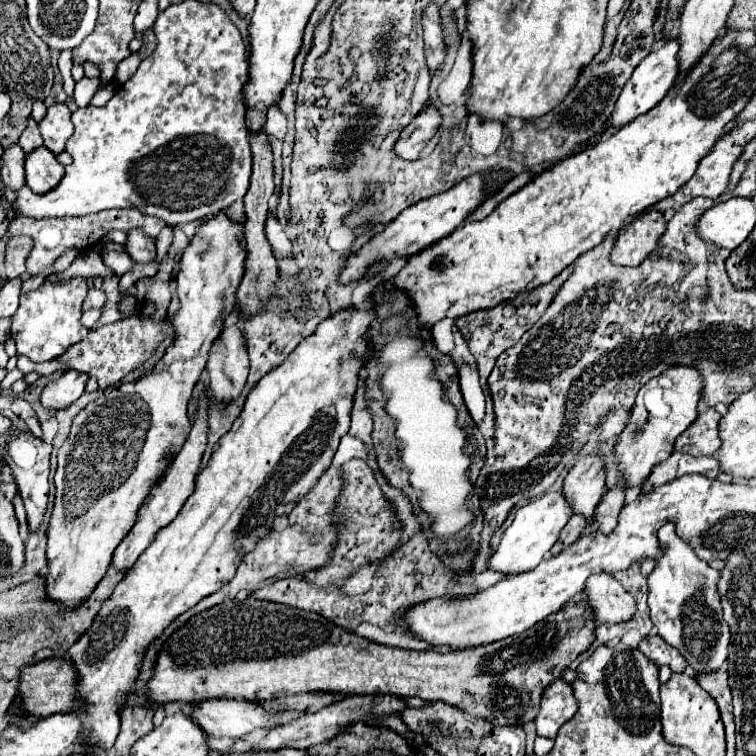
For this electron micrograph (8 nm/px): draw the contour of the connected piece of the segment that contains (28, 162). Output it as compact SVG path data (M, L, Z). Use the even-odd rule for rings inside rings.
M39 146L25 156L25 184L35 194L41 194L43 190L51 190L51 186L57 186L63 174L65 168L45 146Z

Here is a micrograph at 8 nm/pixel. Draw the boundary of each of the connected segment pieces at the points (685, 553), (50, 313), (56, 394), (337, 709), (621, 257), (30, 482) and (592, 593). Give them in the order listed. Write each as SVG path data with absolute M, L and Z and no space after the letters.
M675 524L659 528L659 542L663 554L647 576L651 622L659 630L659 636L675 646L695 672L719 670L727 660L729 646L729 626L723 620L721 594L717 590L721 572L713 570L683 538L677 536Z
M81 278L65 284L41 284L39 290L21 296L21 304L11 318L11 336L17 344L17 352L33 362L47 362L63 354L71 344L83 340L89 330L83 328L81 302L87 296L87 284Z
M69 370L69 372L49 380L41 394L43 406L51 408L51 410L67 408L71 402L75 402L83 394L87 380L89 380L89 376L85 372L77 372L77 370Z
M389 694L387 696L347 696L341 702L335 702L335 704L321 708L319 712L305 714L293 722L271 728L269 734L265 736L265 740L261 744L253 746L253 750L281 750L281 748L303 748L303 750L307 750L319 742L325 742L325 740L337 736L337 732L343 726L349 726L353 722L363 722L363 718L369 710L373 714L389 714L389 712L401 712L403 708L405 708L405 702L399 700L397 696L389 696Z
M647 210L637 216L627 228L623 228L613 244L611 262L617 266L639 266L649 256L661 234L665 232L665 220L659 210Z
M11 432L7 448L5 448L5 460L11 466L11 472L17 480L19 494L25 504L29 530L37 532L37 528L43 524L45 510L47 510L47 494L49 494L49 458L51 458L53 446L43 442L41 438L35 438L33 434L25 432Z
M605 572L589 576L583 592L597 614L597 622L601 624L629 620L637 610L631 594L625 592L623 586L611 574Z

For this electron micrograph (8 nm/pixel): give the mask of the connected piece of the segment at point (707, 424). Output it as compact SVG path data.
M709 408L705 414L697 416L697 420L681 434L675 442L675 450L687 452L687 454L713 454L719 446L717 436L717 422L719 412L715 408Z

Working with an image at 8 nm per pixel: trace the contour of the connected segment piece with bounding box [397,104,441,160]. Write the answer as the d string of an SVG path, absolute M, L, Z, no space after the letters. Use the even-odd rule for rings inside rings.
M429 104L401 132L401 138L397 140L397 154L401 154L401 158L405 160L415 160L419 152L427 146L427 142L439 132L439 126L441 126L441 114L437 106Z

